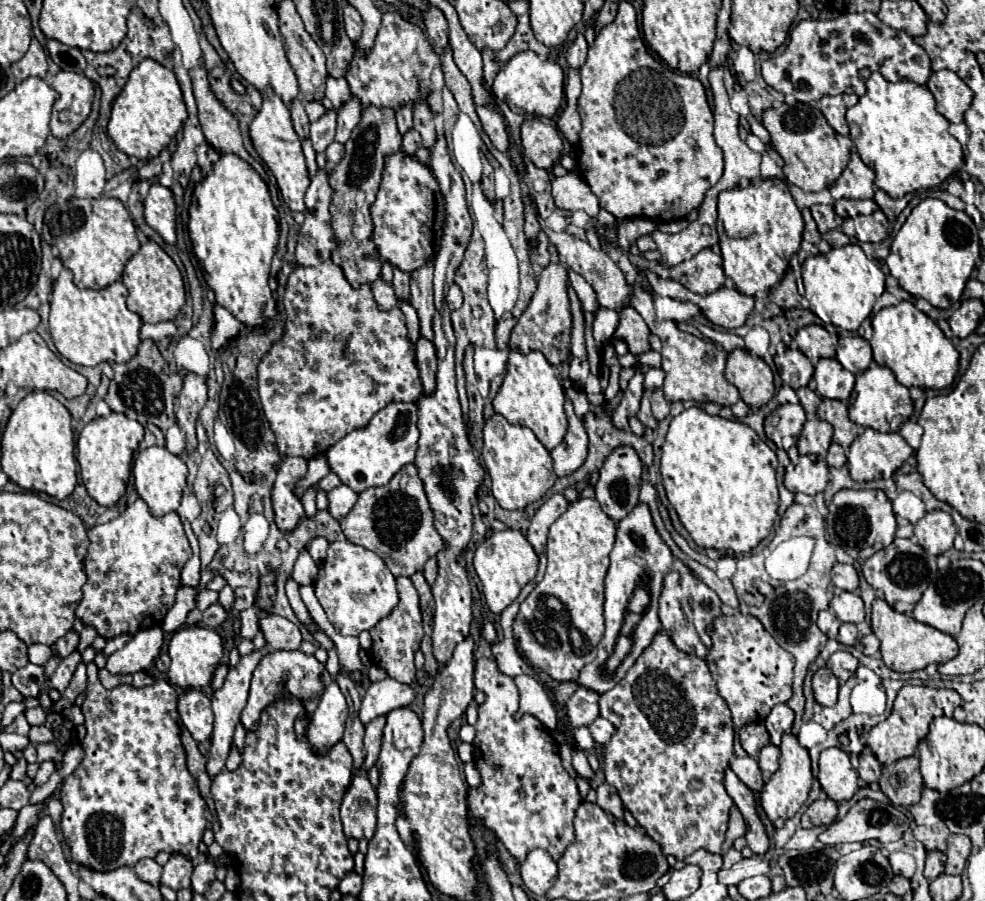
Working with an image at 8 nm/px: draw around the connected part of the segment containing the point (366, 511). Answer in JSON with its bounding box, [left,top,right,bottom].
[340,464,444,578]

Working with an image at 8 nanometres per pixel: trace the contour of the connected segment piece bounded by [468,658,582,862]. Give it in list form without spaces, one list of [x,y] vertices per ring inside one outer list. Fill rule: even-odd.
[[[492,658],[476,660],[476,688],[482,690],[488,698],[478,708],[474,762],[482,774],[482,786],[472,788],[468,794],[470,818],[492,830],[518,862],[522,862],[534,848],[544,848],[554,860],[558,860],[564,848],[574,840],[572,820],[576,808],[582,802],[574,778],[570,778],[570,774],[562,768],[558,742],[550,736],[548,728],[542,722],[538,722],[530,714],[518,712],[518,688],[514,684],[514,678],[504,676]]]

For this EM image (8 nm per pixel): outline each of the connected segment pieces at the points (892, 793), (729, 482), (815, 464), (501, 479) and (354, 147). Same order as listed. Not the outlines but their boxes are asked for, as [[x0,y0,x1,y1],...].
[[880,756,922,808],[660,406,778,554],[784,456,830,494],[482,414,556,510],[330,108,402,288]]

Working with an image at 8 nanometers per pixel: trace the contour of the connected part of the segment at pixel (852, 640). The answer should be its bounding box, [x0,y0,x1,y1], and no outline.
[836,624,858,646]

